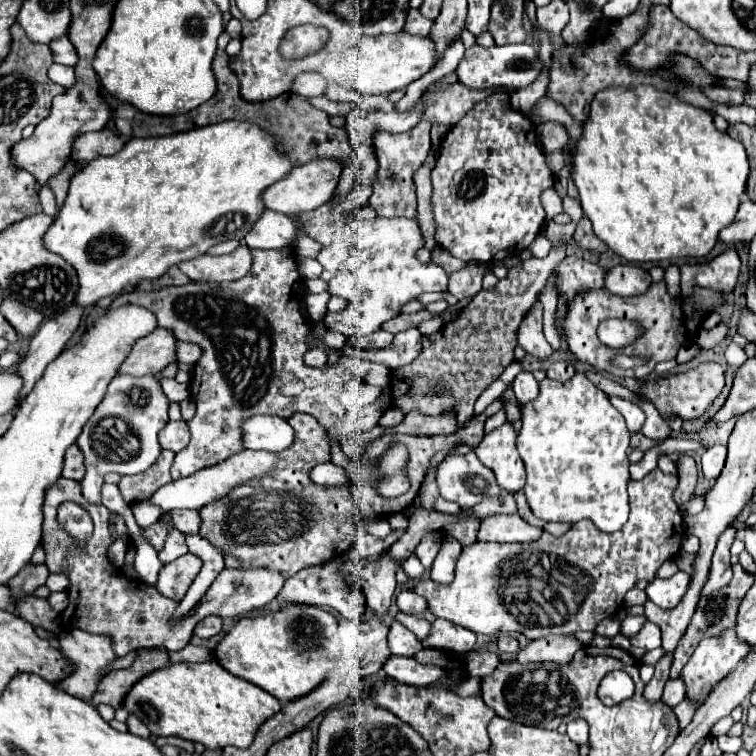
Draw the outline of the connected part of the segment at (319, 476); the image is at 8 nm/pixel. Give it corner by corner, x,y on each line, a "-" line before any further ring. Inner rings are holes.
320,463
312,467
310,479
316,481
320,487
334,487
334,485
346,485
346,473
332,463

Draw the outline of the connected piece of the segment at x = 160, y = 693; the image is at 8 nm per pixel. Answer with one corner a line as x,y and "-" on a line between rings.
206,661
206,663
176,663
168,665
156,673
150,673
148,677
140,679
130,693
124,699
122,705
128,713
136,715
140,721
146,723
146,727
158,735
158,737
182,737
194,743
202,743
206,749
224,749
228,745
234,747
248,747
254,741
254,735
258,727
270,719
274,713
282,709
280,701
266,693
264,689
250,685
248,681
228,673
224,667
220,667
216,661

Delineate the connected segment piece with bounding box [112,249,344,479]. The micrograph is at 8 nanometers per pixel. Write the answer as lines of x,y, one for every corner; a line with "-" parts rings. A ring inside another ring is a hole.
292,249
274,251
252,251
252,269
246,277
232,283
188,283
182,287
166,287
160,291
134,291
118,297
112,307
124,303
134,303
150,309
158,315
158,325
172,329
180,341
190,341
202,347
202,359
194,365
194,403
196,415
188,421
190,443
176,453
172,463
172,479
182,479
198,469
218,465
230,455
242,451
242,431
240,423
248,417
266,414
278,417
292,417
294,413
308,413
318,419
318,423
328,431
334,425
332,417
322,417
324,411
332,413
330,395
330,375
344,371
340,363
326,365
320,369
308,367
302,357
310,349
308,337
312,333
312,323
300,313
302,299
302,279
292,257

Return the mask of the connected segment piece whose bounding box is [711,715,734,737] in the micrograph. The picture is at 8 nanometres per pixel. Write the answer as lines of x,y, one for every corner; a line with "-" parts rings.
730,715
722,718
718,721
711,730
711,734
713,736
719,737
721,735
725,735
728,733
732,725
734,724
734,720

